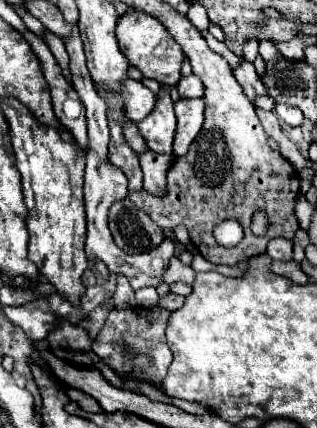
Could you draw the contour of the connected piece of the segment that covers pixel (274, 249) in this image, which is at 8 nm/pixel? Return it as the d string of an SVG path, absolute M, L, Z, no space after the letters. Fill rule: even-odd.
M274 238L268 242L268 250L266 254L272 260L282 260L282 262L290 262L292 260L292 242L284 240L284 238Z

